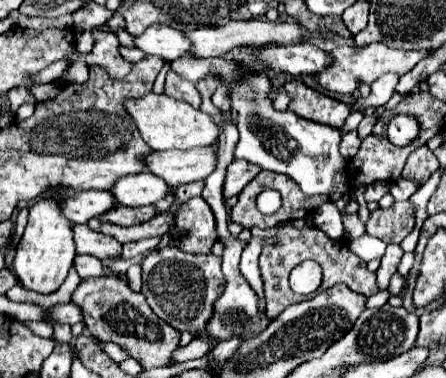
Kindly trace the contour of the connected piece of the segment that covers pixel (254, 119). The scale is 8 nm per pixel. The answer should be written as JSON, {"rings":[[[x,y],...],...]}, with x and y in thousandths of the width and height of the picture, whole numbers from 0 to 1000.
{"rings":[[[399,151],[381,167],[381,183],[404,204],[439,220],[457,209],[466,193],[493,193],[493,214],[507,214],[520,230],[520,288],[534,294],[534,347],[538,373],[525,394],[529,421],[552,421],[596,452],[632,458],[659,474],[686,516],[726,511],[740,532],[762,553],[771,590],[771,627],[812,627],[821,616],[821,595],[803,569],[771,569],[771,548],[785,532],[785,479],[780,479],[780,431],[762,410],[762,357],[767,347],[744,341],[735,331],[713,331],[691,315],[673,315],[650,294],[619,294],[610,267],[596,262],[596,246],[610,235],[610,220],[596,198],[543,198],[520,161],[502,161],[493,151],[480,156],[439,156],[439,151]]]}

